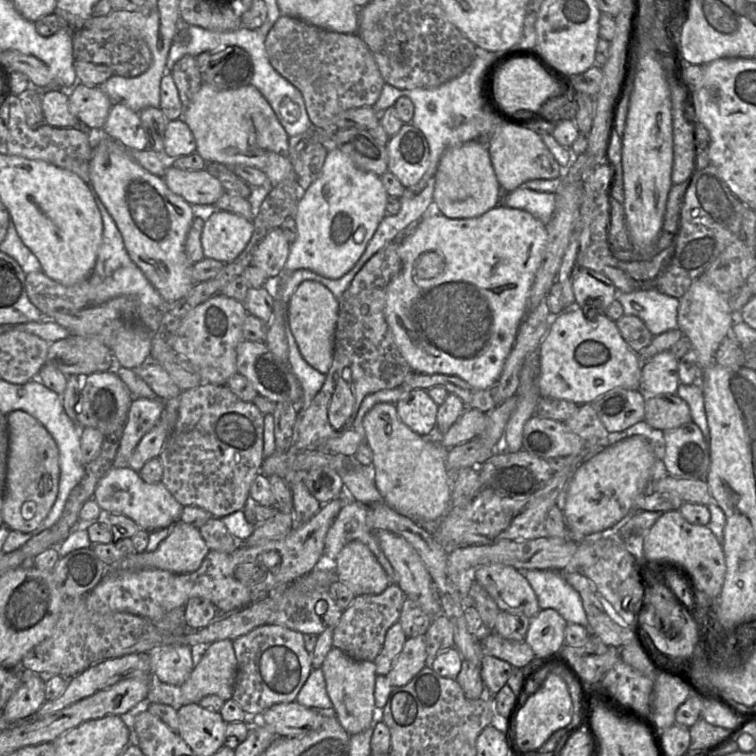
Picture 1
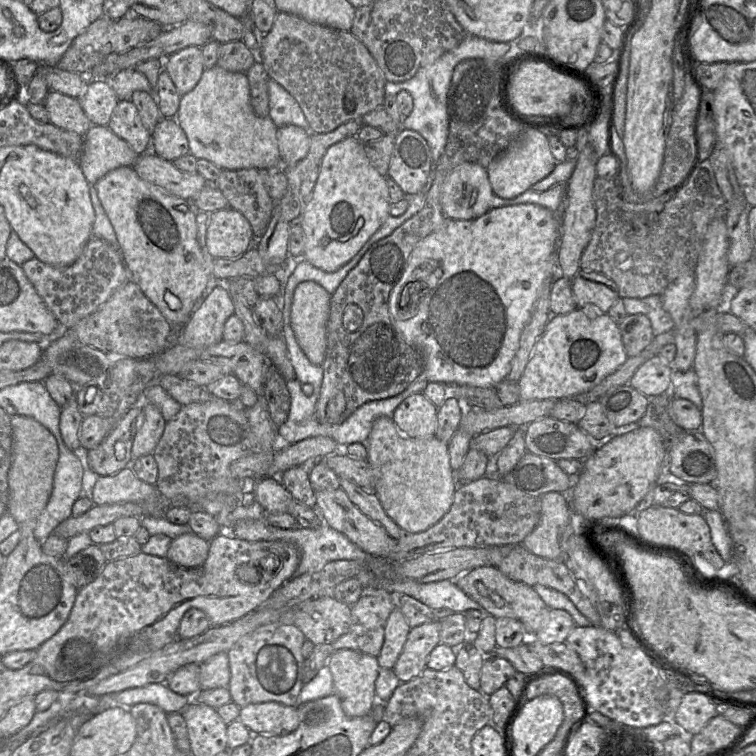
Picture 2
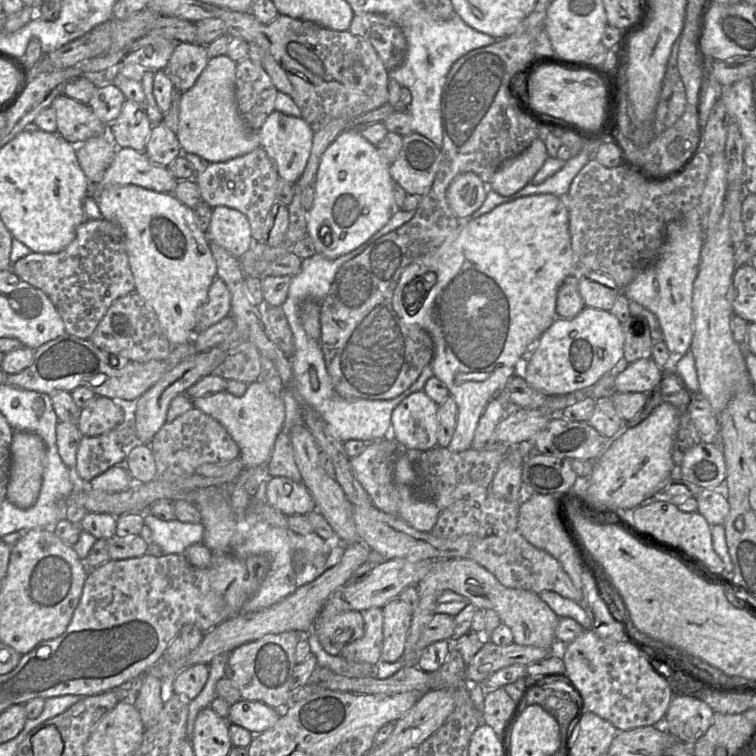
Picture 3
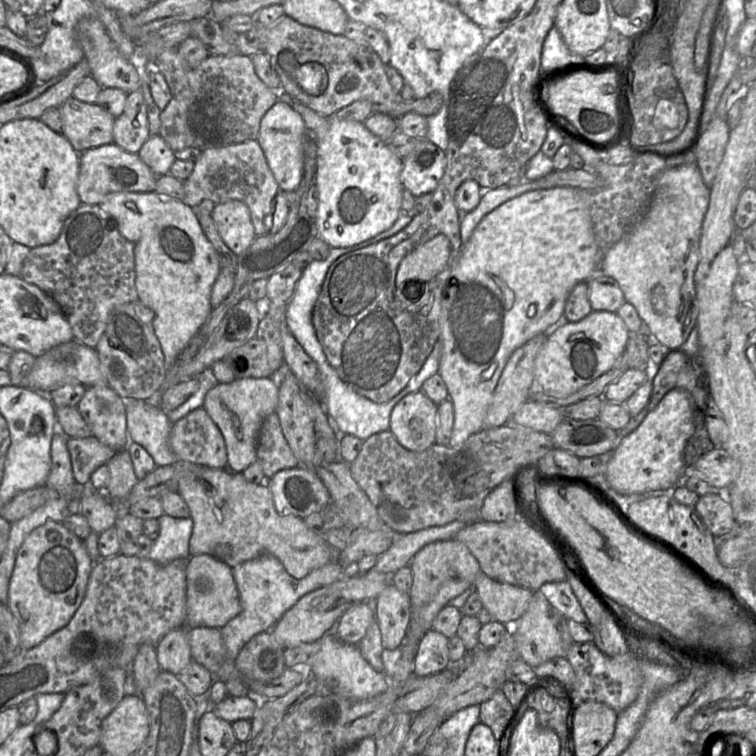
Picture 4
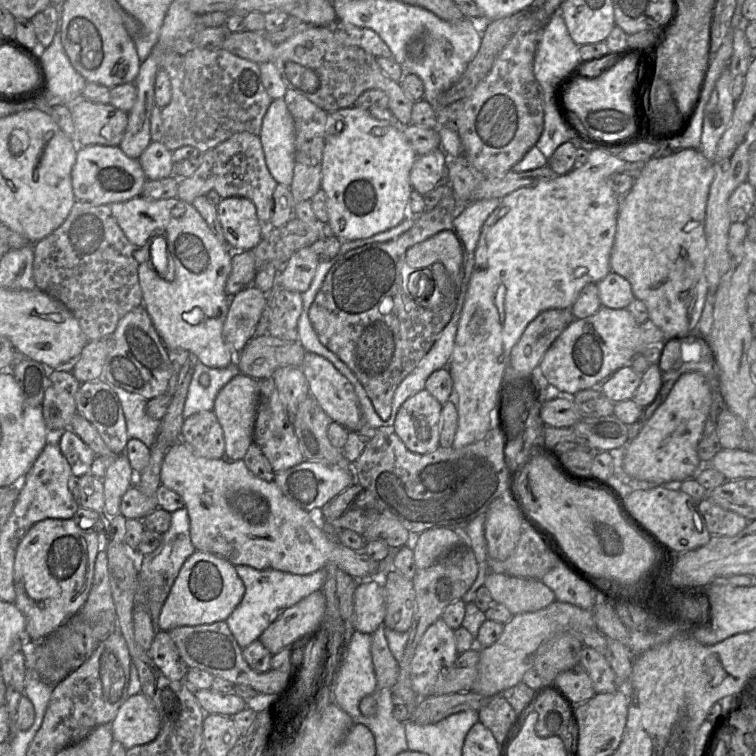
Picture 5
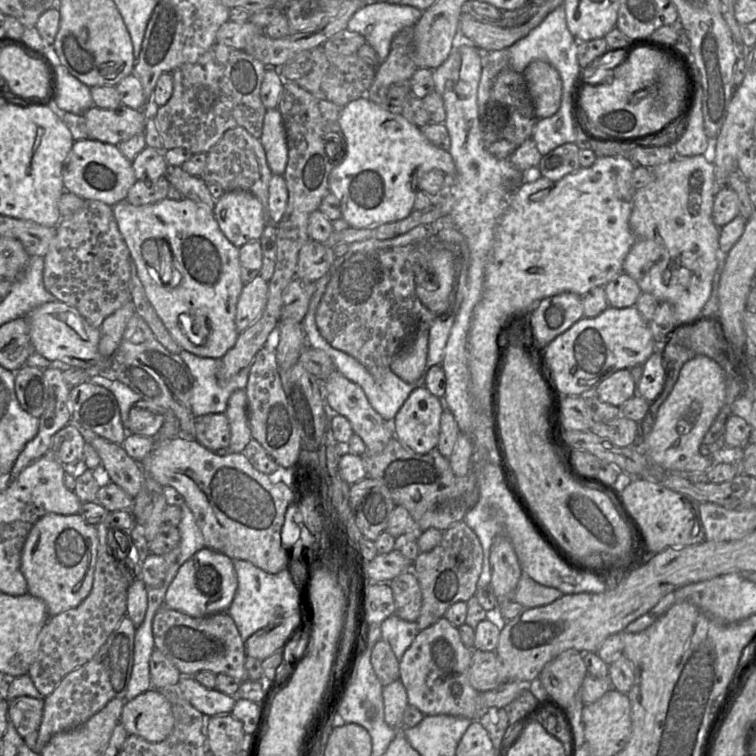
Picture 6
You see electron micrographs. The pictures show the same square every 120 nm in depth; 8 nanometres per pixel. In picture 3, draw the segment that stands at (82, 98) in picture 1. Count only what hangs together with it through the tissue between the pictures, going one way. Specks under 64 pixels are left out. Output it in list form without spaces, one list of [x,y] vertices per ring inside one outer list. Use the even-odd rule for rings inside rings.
[[[112,83],[104,87],[97,87],[88,106],[104,124],[110,125],[120,115],[125,101],[124,94]]]

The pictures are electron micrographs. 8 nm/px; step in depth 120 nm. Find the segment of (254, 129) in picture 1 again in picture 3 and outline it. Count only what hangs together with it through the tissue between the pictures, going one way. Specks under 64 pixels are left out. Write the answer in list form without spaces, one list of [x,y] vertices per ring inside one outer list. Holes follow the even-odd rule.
[[[227,55],[210,58],[193,87],[181,94],[177,136],[183,152],[216,163],[245,155],[261,146],[258,131],[251,130],[238,112],[236,65]]]

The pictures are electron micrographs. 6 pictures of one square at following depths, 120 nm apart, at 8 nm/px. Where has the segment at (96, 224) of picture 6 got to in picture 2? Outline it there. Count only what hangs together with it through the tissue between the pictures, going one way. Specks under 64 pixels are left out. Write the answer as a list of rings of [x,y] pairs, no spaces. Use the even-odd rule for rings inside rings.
[[[94,236],[88,240],[79,258],[69,266],[51,266],[34,257],[21,267],[63,330],[71,329],[95,312],[114,291],[129,280],[129,271],[121,258],[121,252]]]

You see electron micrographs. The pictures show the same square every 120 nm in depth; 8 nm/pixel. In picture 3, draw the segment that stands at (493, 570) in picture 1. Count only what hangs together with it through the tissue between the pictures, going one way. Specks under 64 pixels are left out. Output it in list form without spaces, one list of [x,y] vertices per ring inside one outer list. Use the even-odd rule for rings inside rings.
[[[436,560],[431,571],[416,586],[419,604],[412,613],[404,653],[413,652],[413,645],[417,643],[423,630],[435,615],[438,597],[445,590],[464,596],[479,610],[496,611],[501,622],[511,629],[513,642],[518,645],[541,648],[553,648],[556,645],[555,630],[559,618],[539,595],[528,590],[505,587],[491,572],[473,560]]]

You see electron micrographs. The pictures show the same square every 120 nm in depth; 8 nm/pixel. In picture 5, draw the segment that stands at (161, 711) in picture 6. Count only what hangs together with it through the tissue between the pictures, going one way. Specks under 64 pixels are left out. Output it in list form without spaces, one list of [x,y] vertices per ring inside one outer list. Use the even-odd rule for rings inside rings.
[[[138,693],[128,697],[111,722],[112,734],[126,750],[152,742],[160,730],[160,716],[149,699]]]

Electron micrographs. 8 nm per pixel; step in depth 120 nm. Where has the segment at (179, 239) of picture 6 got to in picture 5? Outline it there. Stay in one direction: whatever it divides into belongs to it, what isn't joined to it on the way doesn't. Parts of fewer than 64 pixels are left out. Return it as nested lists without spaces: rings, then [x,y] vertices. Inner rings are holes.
[[[140,195],[124,202],[112,203],[110,205],[110,208],[111,208],[112,215],[115,218],[117,224],[119,225],[121,230],[124,232],[125,236],[130,241],[130,243],[133,245],[134,257],[138,263],[138,279],[139,279],[139,284],[140,284],[140,287],[142,289],[142,294],[143,294],[143,306],[145,310],[147,311],[155,330],[161,337],[166,348],[168,350],[184,349],[188,351],[191,354],[191,356],[194,359],[196,359],[196,361],[199,361],[205,366],[210,367],[210,368],[225,368],[229,364],[234,362],[236,354],[226,344],[222,335],[223,325],[224,325],[226,316],[228,314],[229,305],[230,305],[230,297],[225,292],[225,285],[232,269],[232,263],[231,263],[232,250],[217,239],[217,237],[214,235],[214,233],[211,231],[211,229],[207,225],[206,221],[203,219],[203,217],[200,215],[200,213],[195,209],[195,207],[192,204],[182,201],[181,199],[177,197],[156,200],[156,199],[147,198],[143,195]],[[158,235],[162,235],[165,238],[168,249],[175,263],[175,277],[172,281],[167,281],[165,279],[160,278],[160,276],[155,271],[154,266],[152,266],[152,261],[150,257],[150,246],[154,237]]]

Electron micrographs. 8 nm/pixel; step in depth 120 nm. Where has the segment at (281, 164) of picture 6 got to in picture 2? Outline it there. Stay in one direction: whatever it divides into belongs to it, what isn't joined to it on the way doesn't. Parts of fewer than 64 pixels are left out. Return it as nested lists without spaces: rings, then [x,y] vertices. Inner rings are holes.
[[[289,124],[279,127],[277,141],[283,166],[293,166],[309,151],[311,131]]]

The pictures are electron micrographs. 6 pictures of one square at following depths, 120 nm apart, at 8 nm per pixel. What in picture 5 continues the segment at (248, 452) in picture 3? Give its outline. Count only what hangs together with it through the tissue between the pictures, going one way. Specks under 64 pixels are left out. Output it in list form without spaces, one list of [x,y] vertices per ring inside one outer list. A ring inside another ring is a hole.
[[[238,374],[232,378],[218,393],[213,412],[216,415],[225,440],[225,454],[222,457],[226,462],[243,460],[244,456],[253,441],[254,425],[259,398],[259,381]]]

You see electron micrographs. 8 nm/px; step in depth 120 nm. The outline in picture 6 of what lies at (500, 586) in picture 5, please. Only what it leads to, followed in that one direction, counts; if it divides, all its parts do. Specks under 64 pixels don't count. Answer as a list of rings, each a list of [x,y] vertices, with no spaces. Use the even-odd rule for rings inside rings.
[[[522,572],[512,599],[524,608],[536,608],[551,604],[563,595],[560,590],[541,585]]]

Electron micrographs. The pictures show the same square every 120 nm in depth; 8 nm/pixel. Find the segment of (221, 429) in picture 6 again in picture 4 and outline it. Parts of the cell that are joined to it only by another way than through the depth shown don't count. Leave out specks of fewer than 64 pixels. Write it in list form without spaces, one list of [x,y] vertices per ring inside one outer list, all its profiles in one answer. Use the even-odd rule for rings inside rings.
[[[203,407],[172,424],[169,442],[178,461],[209,468],[227,468],[223,435]]]

